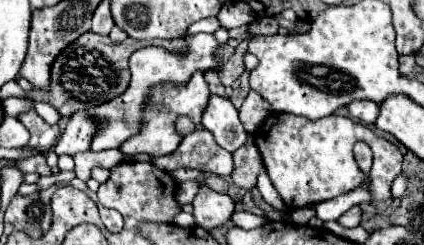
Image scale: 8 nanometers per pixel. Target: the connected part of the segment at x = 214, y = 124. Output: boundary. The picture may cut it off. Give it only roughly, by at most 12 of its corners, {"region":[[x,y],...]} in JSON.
{"region":[[211,95],[203,127],[235,153],[247,131],[229,99]]}

